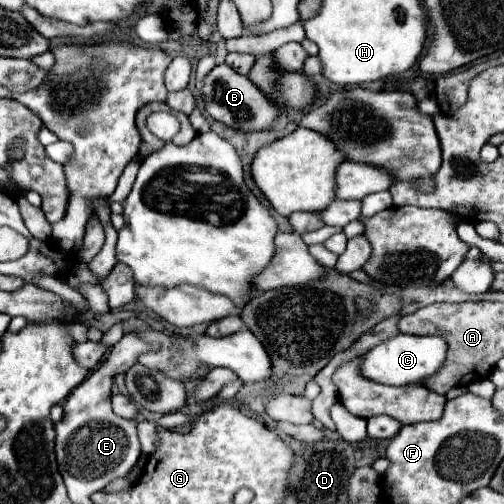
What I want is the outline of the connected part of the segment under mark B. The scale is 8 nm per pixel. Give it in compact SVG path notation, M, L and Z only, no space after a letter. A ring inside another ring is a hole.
M219 64L215 66L203 82L201 94L205 98L205 112L207 116L223 122L225 126L237 128L237 130L267 130L275 124L275 120L279 118L279 108L275 104L271 104L261 90L247 78L237 74L235 70L231 70L227 64Z

